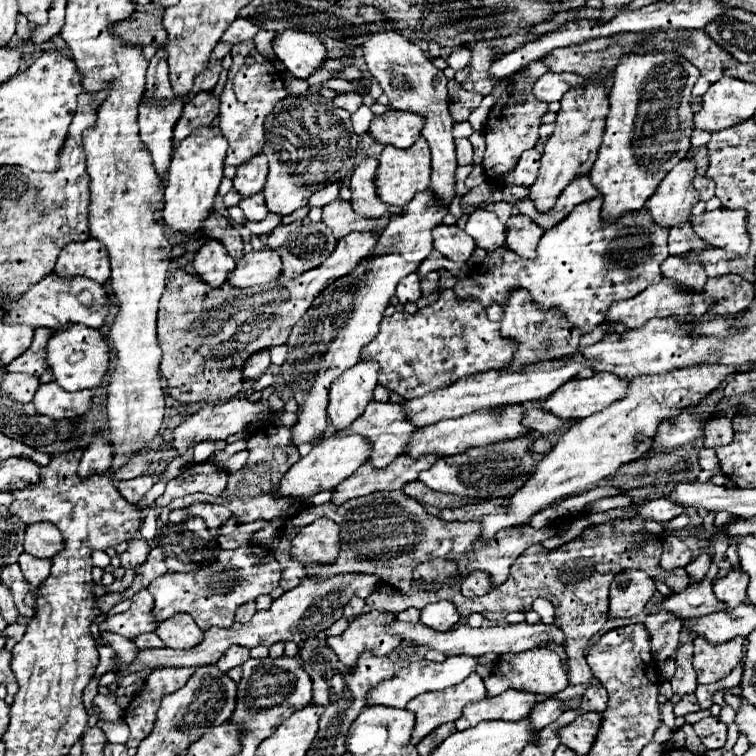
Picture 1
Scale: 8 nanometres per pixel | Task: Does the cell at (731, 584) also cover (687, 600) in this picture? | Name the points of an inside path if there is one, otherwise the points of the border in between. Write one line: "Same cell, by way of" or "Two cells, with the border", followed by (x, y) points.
Two cells, with the border (722, 574), (720, 578), (718, 578), (714, 582), (713, 589), (714, 595), (722, 603), (725, 603), (725, 606), (727, 606), (727, 610)

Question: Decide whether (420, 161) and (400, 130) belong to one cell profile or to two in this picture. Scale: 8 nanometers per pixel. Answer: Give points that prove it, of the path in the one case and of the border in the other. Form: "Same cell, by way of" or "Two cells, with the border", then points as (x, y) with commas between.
Two cells, with the border (384, 146), (393, 145), (398, 149), (407, 149), (408, 147), (412, 147), (412, 145), (416, 142), (416, 139), (418, 139), (418, 137), (421, 136)

